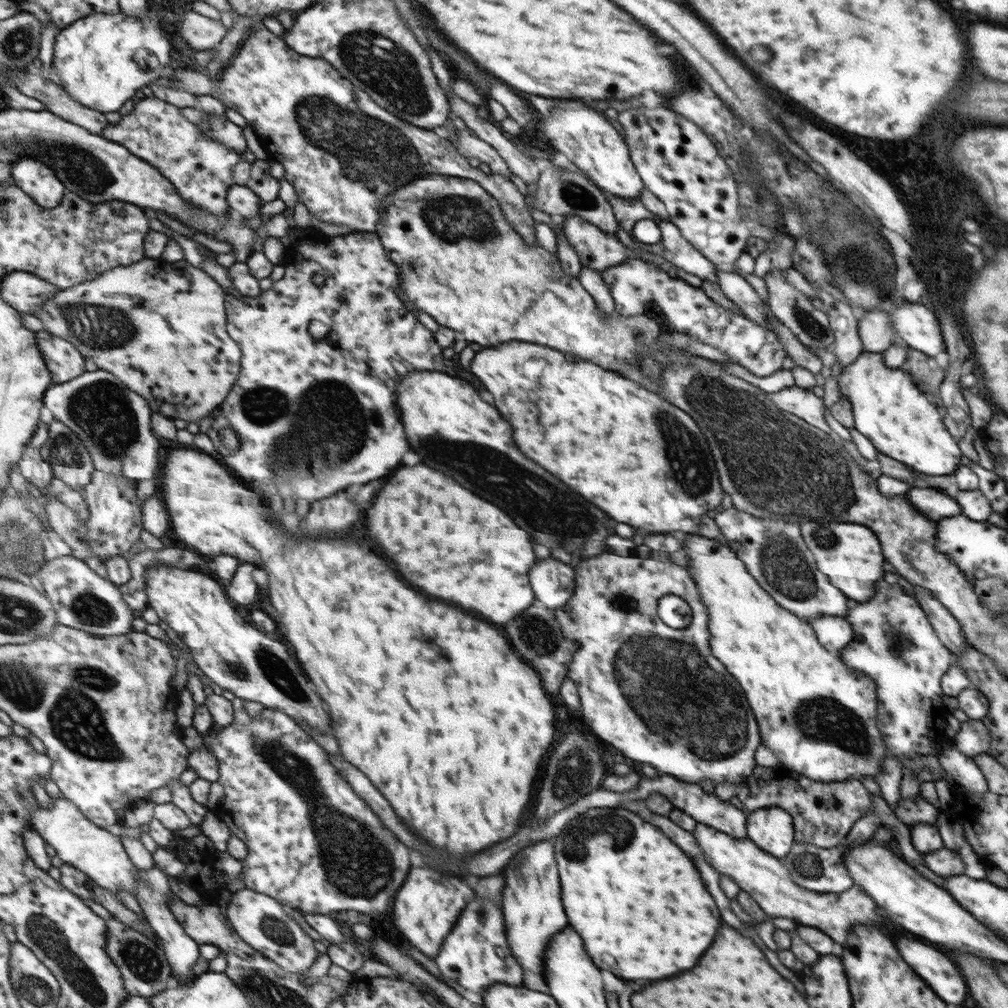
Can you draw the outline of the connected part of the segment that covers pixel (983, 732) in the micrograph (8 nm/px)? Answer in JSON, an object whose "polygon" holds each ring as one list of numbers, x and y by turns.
{"polygon":[[970,719,961,722,953,743,955,748,967,757,986,755,990,748,990,731,981,720]]}

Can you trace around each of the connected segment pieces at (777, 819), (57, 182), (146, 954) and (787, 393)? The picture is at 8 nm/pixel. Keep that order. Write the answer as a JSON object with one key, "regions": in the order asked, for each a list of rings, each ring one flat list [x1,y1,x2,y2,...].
{"regions":[[[778,806,747,813,748,839,776,858,782,859,792,852,794,832,792,815]],[[35,157,18,159,14,164,13,176,14,182,45,207,58,207,69,190,54,167]],[[108,919,107,922,110,926,110,943,107,950,114,962,122,968,122,978,125,978,126,990,130,994,153,998,175,983,172,965,158,938,149,937,138,929,132,929,120,919]],[[794,385,770,394,770,398,775,406,780,409,798,416,798,418,818,427,820,430,829,434,833,433,828,422,824,419,825,405,823,399,815,396,812,390,806,390]]]}

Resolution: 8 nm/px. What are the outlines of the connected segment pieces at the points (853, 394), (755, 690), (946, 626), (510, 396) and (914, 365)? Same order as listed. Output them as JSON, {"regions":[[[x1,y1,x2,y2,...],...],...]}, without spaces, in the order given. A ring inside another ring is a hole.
{"regions":[[[864,351,843,368,839,389,852,406,853,432,861,432,877,449,920,474,946,476,956,473,960,447,944,426,940,410,918,390,912,376,900,368,886,366,883,353]],[[694,536,694,538,686,540,686,554,688,554,686,569,690,571,694,583,698,586,698,595,704,601,704,605,708,607,710,648,713,650,714,657,718,658,725,666,728,666,728,670,734,672,734,678,738,678,738,682,742,682,742,690,746,690,746,698,750,698,750,706,754,706,754,714,758,714,758,722,762,722,762,743,768,746,768,749,774,751,774,754,778,757,778,762,784,764,790,770,806,774,810,779,822,780,822,782,826,782,826,780,828,782,830,780,848,780,848,778,862,775,874,777,880,773,882,762,886,758,886,744,880,736,880,729,877,725,878,699,874,679,870,678,870,675,860,673,860,671,850,670,846,662,842,661,839,651,832,654,824,648,816,638,816,633,810,626,810,622,797,618,785,607,782,607,773,598,773,595,749,573,745,562,738,558,737,553,726,542]],[[913,586,915,598,924,608,930,622,940,635,941,641,953,653,953,656,962,656,964,652,964,637,962,637,959,622,950,614,944,604,940,604,929,590,924,590,920,586]],[[506,342,502,346,484,348,474,356,470,370,494,396,498,410,510,418,512,426,518,426,522,450,526,450,534,462,558,474,562,482,572,486,586,500,606,510,610,518,636,528,636,544,642,544,648,534,676,530,692,534,694,528,700,526,702,516,724,500,720,480,716,478,714,458,696,422,656,392,642,388,640,382,632,382,592,362,530,342]],[[908,348,907,350,905,366,906,364,910,366,910,374,918,379,918,385,922,386,927,394,930,394,930,391,936,391,944,376,942,376,943,370,938,368,935,358,915,349]]]}

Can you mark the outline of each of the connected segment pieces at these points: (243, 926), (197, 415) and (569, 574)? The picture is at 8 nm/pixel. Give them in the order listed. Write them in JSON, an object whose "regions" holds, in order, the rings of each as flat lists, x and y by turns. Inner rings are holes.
{"regions":[[[244,889,232,896,228,916,238,934,258,953,282,966,286,972,306,974,316,964,316,960,321,958,324,949,302,928,298,919,290,914,288,909,286,904,272,895]],[[147,258,146,260,128,266,128,268,121,266,105,272,101,276,98,276,96,280,84,282,84,284,74,286,70,289,63,289,54,300,46,302,46,306,42,310,34,312,34,315,42,320,46,331,72,342,84,355,95,360,99,369,112,371,112,373,117,374,132,390,145,396,149,400,149,404,154,406,155,413,163,414,171,419,181,418,187,422,200,422,206,416,211,416,214,410,220,409,226,403,226,400,237,386,243,369,242,346,229,332,228,295,229,293,226,288,209,271,194,266,186,258,178,263,165,262,162,258]],[[554,558,538,562,534,566,534,580,530,582,534,582,539,604,552,611,562,608,572,598,576,586,574,570]]]}

